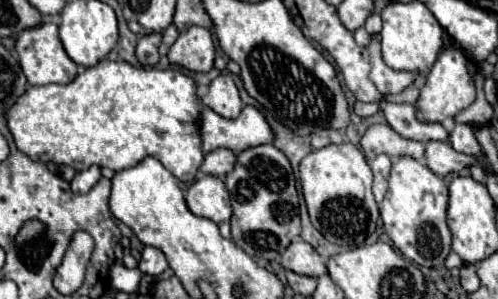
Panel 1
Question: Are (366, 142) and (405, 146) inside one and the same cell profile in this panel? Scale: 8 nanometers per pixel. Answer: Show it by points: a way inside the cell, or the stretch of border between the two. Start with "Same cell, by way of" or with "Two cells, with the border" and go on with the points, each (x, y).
Same cell, by way of (385, 142)

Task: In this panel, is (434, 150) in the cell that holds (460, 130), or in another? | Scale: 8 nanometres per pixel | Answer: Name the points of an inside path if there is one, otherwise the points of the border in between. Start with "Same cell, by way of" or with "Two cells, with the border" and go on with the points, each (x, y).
Two cells, with the border (449, 141), (450, 146), (453, 147), (455, 151), (466, 153), (467, 155), (474, 155), (479, 158)

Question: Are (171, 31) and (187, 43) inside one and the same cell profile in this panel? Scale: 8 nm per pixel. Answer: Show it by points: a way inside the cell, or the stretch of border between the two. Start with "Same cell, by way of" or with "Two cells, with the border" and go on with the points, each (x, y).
Two cells, with the border (168, 56), (170, 48), (173, 46), (173, 43), (175, 43), (175, 41), (179, 38), (180, 33)

